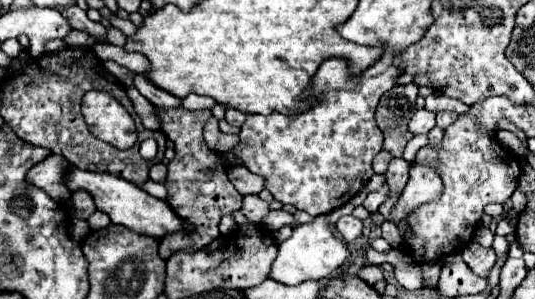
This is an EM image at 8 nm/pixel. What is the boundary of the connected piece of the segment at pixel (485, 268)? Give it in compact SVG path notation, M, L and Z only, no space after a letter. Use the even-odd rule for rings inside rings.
M471 243L463 251L463 259L465 259L465 263L469 265L469 269L475 275L487 277L489 271L493 269L495 261L497 261L497 255L495 255L495 251L491 247L487 249L487 247L481 247L479 243Z

